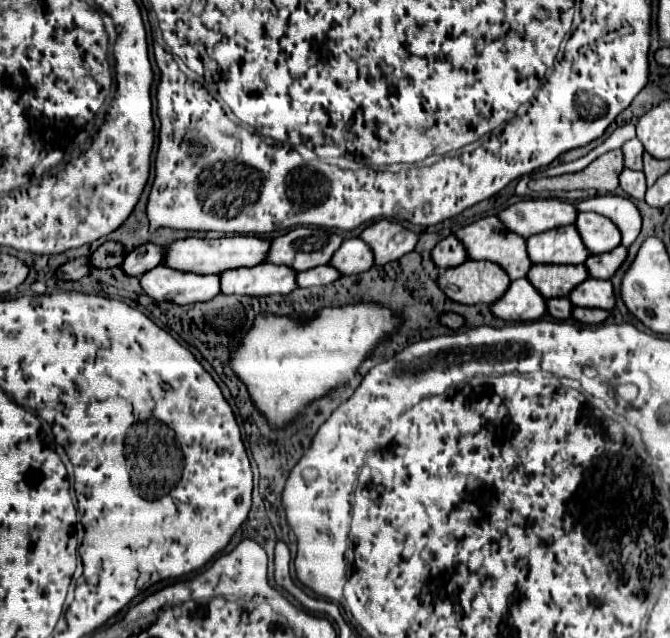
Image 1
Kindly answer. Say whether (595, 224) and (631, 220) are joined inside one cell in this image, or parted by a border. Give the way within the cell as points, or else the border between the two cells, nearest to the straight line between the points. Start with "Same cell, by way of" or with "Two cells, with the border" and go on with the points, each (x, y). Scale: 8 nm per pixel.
Two cells, with the border (578, 212), (598, 213), (607, 219), (611, 219), (621, 232), (620, 246)

